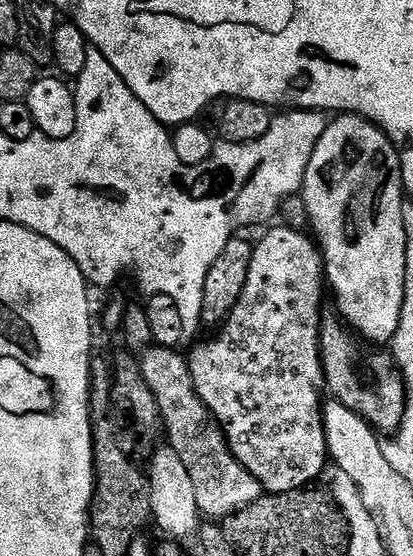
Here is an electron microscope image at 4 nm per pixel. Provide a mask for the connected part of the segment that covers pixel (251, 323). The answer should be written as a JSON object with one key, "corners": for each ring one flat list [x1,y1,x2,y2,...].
{"corners":[[270,228,266,229,268,232,260,238,259,244,257,240,254,245,255,253,249,266,249,278,245,282,245,290,241,294,237,306,233,306,233,310,216,331,220,332,212,340,197,345,187,356,187,365,193,378,193,386,201,398,201,402,205,402,205,406,209,406,209,410,215,415,215,420,222,426,223,433,227,435,227,445,231,447,231,452,237,458,237,462,241,462,241,466,245,466,245,470,249,470,249,474,253,474,253,478,257,478,257,482,261,482,264,493,267,494,295,491,298,488,308,487,312,482,318,481,315,480,318,476,320,479,324,475,329,464,327,439,325,438,325,426,323,425,325,400,324,397,319,397,319,391,322,393,325,388,323,359,319,353,319,326,321,313,324,311,324,309,322,310,323,288,325,292,323,253,318,243,306,231,303,233,298,232,295,228]]}

